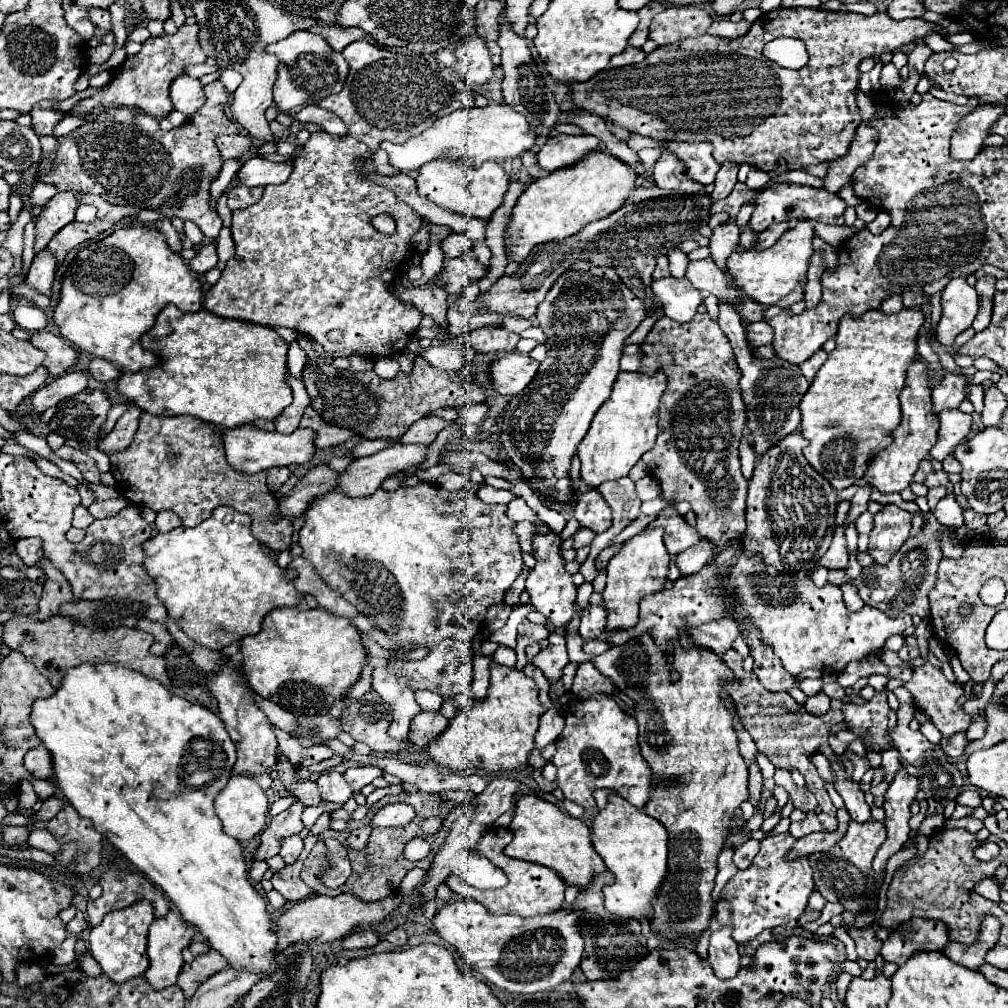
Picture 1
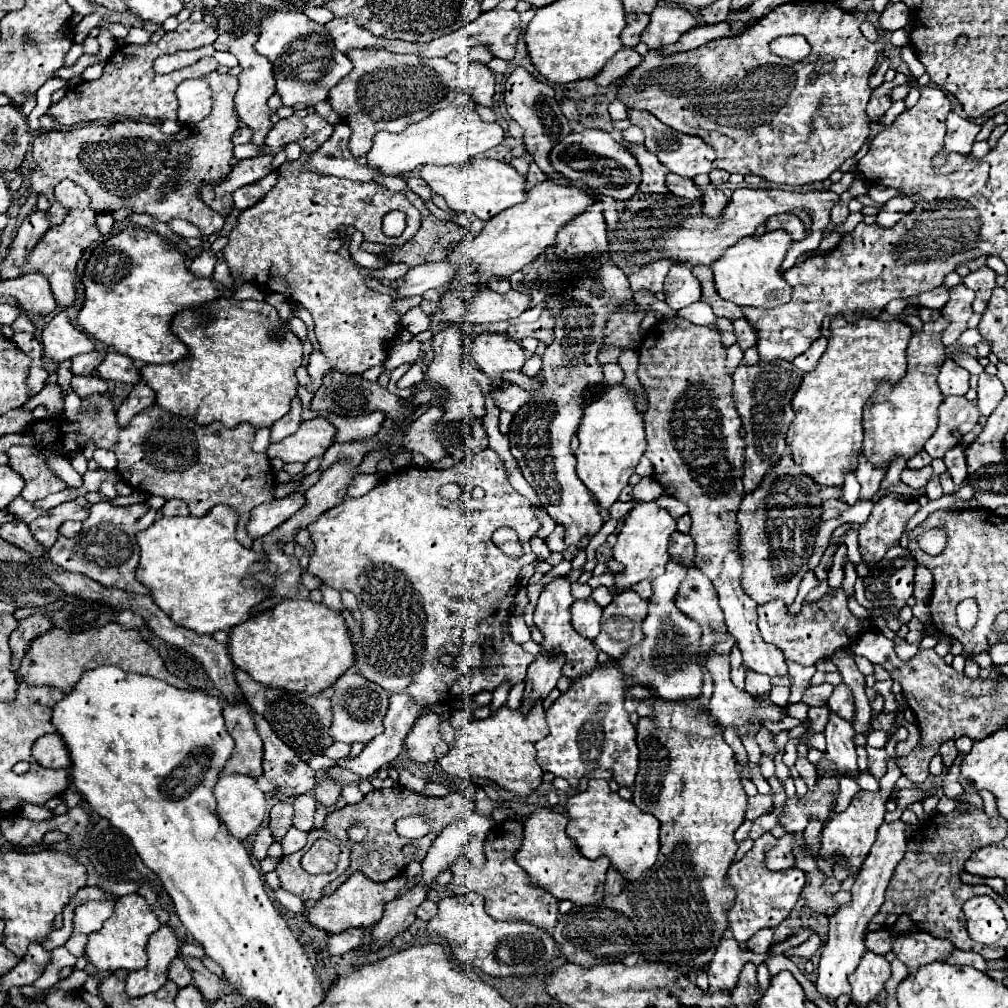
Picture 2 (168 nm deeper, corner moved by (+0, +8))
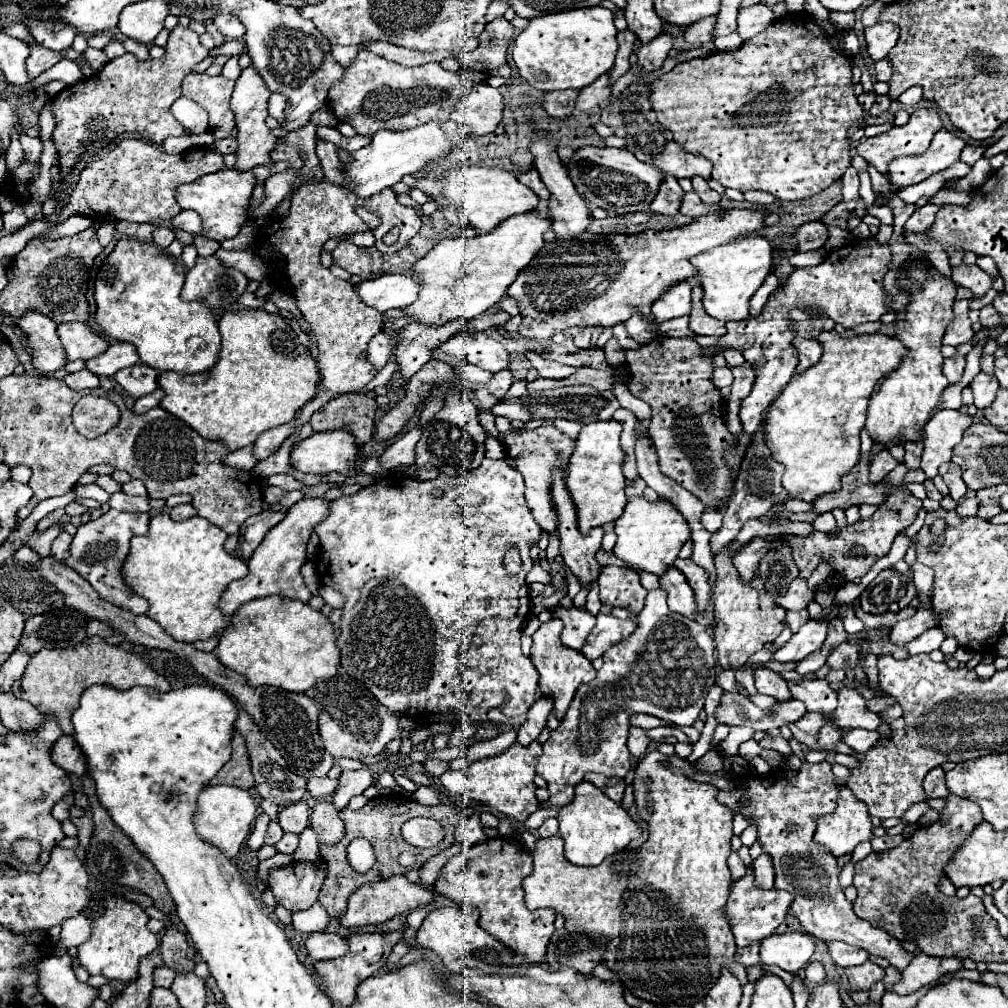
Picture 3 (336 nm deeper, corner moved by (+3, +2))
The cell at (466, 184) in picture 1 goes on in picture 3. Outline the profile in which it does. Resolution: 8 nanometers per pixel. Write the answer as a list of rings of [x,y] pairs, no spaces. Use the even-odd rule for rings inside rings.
[[[473,165],[455,167],[455,169],[443,171],[441,183],[443,183],[443,197],[447,199],[447,203],[465,211],[467,221],[471,225],[475,225],[475,229],[479,233],[487,233],[497,223],[501,223],[503,219],[507,219],[511,215],[517,215],[517,213],[531,211],[539,203],[539,197],[529,187],[519,183],[517,175],[513,171],[473,167]]]

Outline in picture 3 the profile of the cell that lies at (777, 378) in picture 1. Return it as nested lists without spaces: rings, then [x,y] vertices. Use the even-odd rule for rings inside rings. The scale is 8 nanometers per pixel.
[[[763,419],[759,429],[757,429],[757,433],[753,435],[753,441],[747,445],[747,451],[743,455],[743,461],[741,461],[741,467],[739,467],[739,475],[737,475],[737,493],[733,493],[733,497],[727,503],[727,509],[725,509],[725,515],[723,515],[723,525],[721,525],[719,531],[711,533],[709,545],[711,545],[713,553],[717,553],[717,549],[723,549],[727,543],[731,543],[737,537],[737,533],[741,531],[741,527],[749,519],[763,517],[775,505],[779,493],[783,491],[783,485],[781,485],[783,471],[785,471],[785,465],[775,461],[771,449],[767,447],[767,441],[765,441],[765,419]]]

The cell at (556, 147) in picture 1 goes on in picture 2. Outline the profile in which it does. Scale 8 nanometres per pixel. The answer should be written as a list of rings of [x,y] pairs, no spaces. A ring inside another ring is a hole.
[[[584,129],[582,133],[570,133],[550,153],[550,161],[558,173],[570,181],[586,181],[584,185],[600,197],[612,197],[628,201],[636,195],[642,183],[642,171],[634,155],[620,145],[610,133],[600,129]]]

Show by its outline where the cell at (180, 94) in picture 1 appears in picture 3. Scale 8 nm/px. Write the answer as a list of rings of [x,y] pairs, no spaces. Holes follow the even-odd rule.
[[[179,97],[171,105],[171,113],[185,127],[187,133],[205,133],[209,129],[207,111],[189,97]]]

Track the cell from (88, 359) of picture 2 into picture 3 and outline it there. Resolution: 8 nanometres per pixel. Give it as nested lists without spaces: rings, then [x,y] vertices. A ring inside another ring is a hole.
[[[111,343],[109,349],[89,361],[85,361],[85,369],[95,375],[115,375],[119,369],[131,367],[139,361],[135,347],[129,343]]]

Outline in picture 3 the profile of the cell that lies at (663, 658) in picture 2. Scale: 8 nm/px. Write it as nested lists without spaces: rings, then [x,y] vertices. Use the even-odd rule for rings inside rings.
[[[661,587],[647,593],[645,607],[635,621],[637,631],[603,655],[605,663],[597,671],[597,677],[577,689],[559,727],[551,731],[551,737],[543,745],[537,775],[547,781],[551,793],[547,805],[571,803],[575,785],[589,771],[625,779],[631,771],[627,731],[633,713],[649,713],[683,727],[693,725],[703,709],[705,697],[717,679],[715,643],[707,627],[671,613],[667,593]]]

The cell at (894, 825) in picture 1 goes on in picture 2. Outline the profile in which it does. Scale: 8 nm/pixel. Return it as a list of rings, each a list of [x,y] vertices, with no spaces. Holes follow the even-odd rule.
[[[902,821],[896,823],[884,823],[876,835],[876,841],[872,845],[872,851],[868,853],[868,859],[864,861],[864,867],[860,867],[860,873],[856,877],[856,883],[852,885],[852,899],[840,907],[836,915],[830,917],[830,935],[828,941],[822,949],[820,965],[818,965],[818,979],[816,979],[816,989],[820,995],[828,999],[838,999],[840,995],[850,997],[850,983],[848,975],[858,967],[862,955],[864,955],[864,933],[866,925],[872,919],[872,915],[878,913],[878,909],[884,903],[884,891],[888,887],[888,881],[904,857],[906,851],[906,825]]]

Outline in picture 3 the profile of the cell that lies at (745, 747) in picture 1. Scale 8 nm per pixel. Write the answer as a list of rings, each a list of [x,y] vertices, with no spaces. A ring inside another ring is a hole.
[[[673,567],[659,581],[661,581],[661,587],[669,595],[669,609],[673,609],[675,613],[681,613],[681,615],[685,615],[689,619],[697,619],[695,593],[693,593],[691,585],[687,583],[685,575],[679,569]]]

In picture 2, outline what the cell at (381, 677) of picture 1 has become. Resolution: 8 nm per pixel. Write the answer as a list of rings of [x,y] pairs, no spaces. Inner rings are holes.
[[[400,693],[392,695],[390,697],[390,707],[388,707],[388,713],[386,713],[386,719],[384,719],[384,733],[374,737],[358,757],[342,759],[342,761],[338,761],[338,765],[344,767],[344,769],[350,769],[352,773],[356,773],[362,779],[368,779],[368,777],[376,775],[376,771],[380,771],[384,765],[388,765],[390,761],[394,761],[398,757],[398,753],[404,745],[404,737],[410,733],[412,723],[416,721],[418,713],[420,713],[420,707],[416,703],[412,703],[412,699],[408,695],[400,695]]]

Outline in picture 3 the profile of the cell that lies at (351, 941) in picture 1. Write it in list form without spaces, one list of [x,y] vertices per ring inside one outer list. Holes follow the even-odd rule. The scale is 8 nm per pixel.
[[[311,933],[307,939],[307,953],[315,961],[329,961],[343,957],[349,951],[349,943],[343,935],[337,933]]]

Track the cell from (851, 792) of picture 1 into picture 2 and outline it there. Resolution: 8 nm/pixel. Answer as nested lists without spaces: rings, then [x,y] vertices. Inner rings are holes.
[[[830,711],[830,719],[826,725],[826,757],[834,763],[840,771],[856,779],[858,765],[856,765],[856,745],[854,745],[854,727],[850,721],[842,719],[838,713]]]

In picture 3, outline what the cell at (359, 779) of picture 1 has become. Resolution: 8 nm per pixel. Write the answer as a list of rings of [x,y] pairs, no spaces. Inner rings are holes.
[[[311,777],[309,783],[307,783],[307,791],[309,791],[313,797],[321,799],[321,797],[331,797],[331,795],[335,793],[337,785],[339,785],[337,779],[329,779],[329,777]]]

